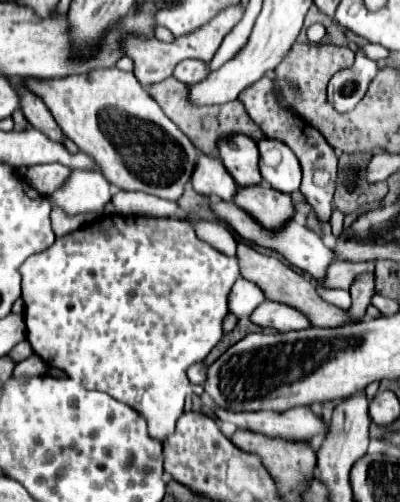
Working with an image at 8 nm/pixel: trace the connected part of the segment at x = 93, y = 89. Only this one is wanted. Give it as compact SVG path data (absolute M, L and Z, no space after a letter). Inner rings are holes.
M100 69L64 79L24 77L18 83L48 105L48 111L64 135L72 139L80 151L88 153L96 161L100 173L118 189L144 191L170 201L176 201L184 193L198 151L142 89L134 73Z

